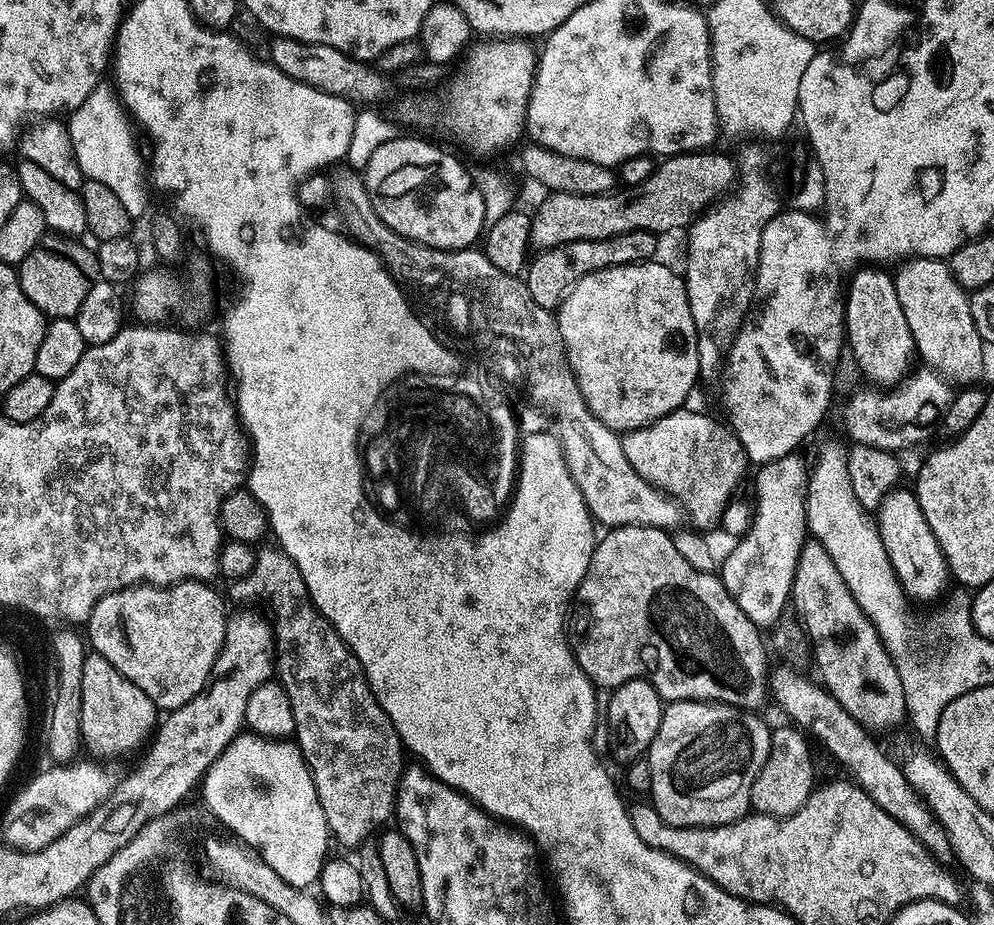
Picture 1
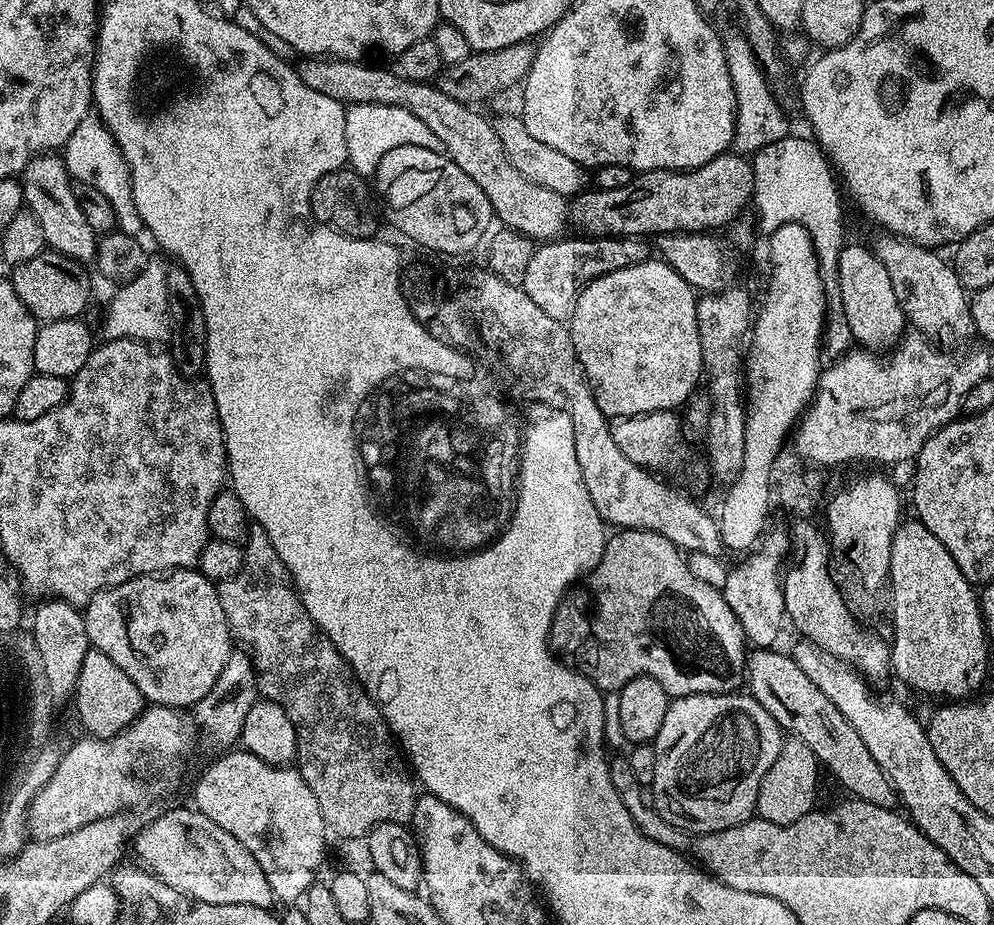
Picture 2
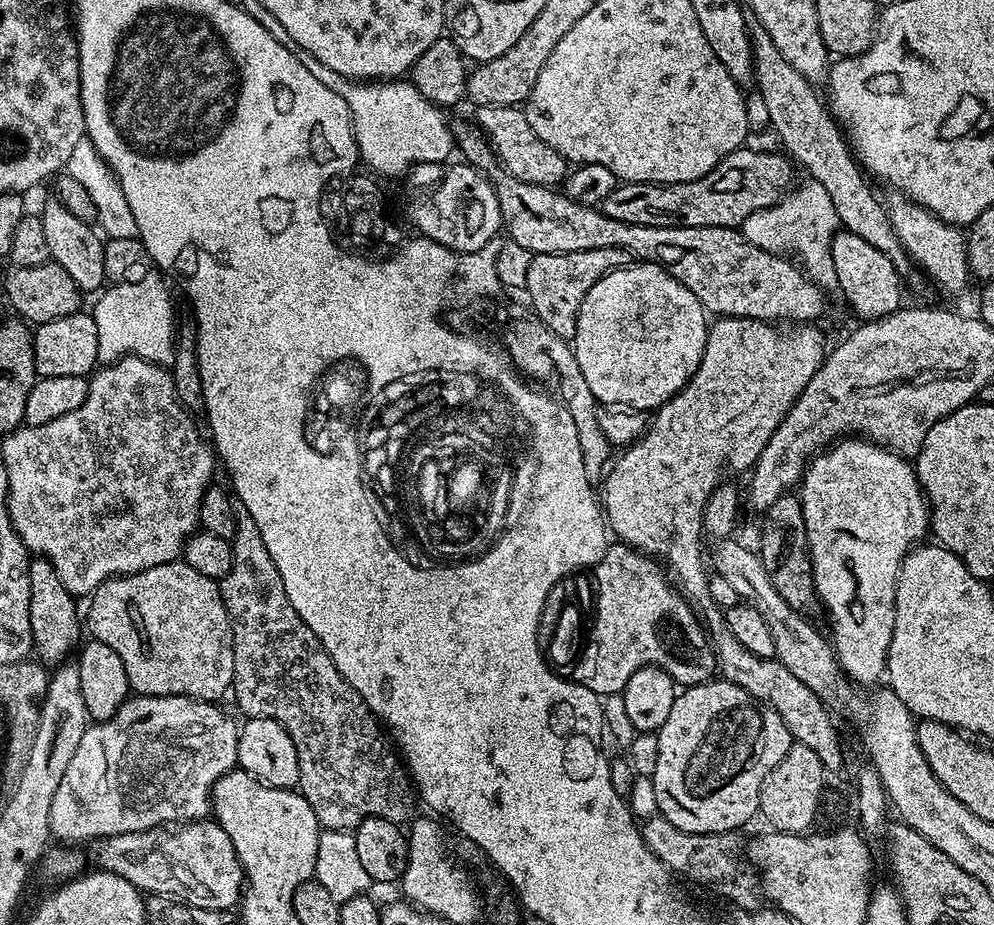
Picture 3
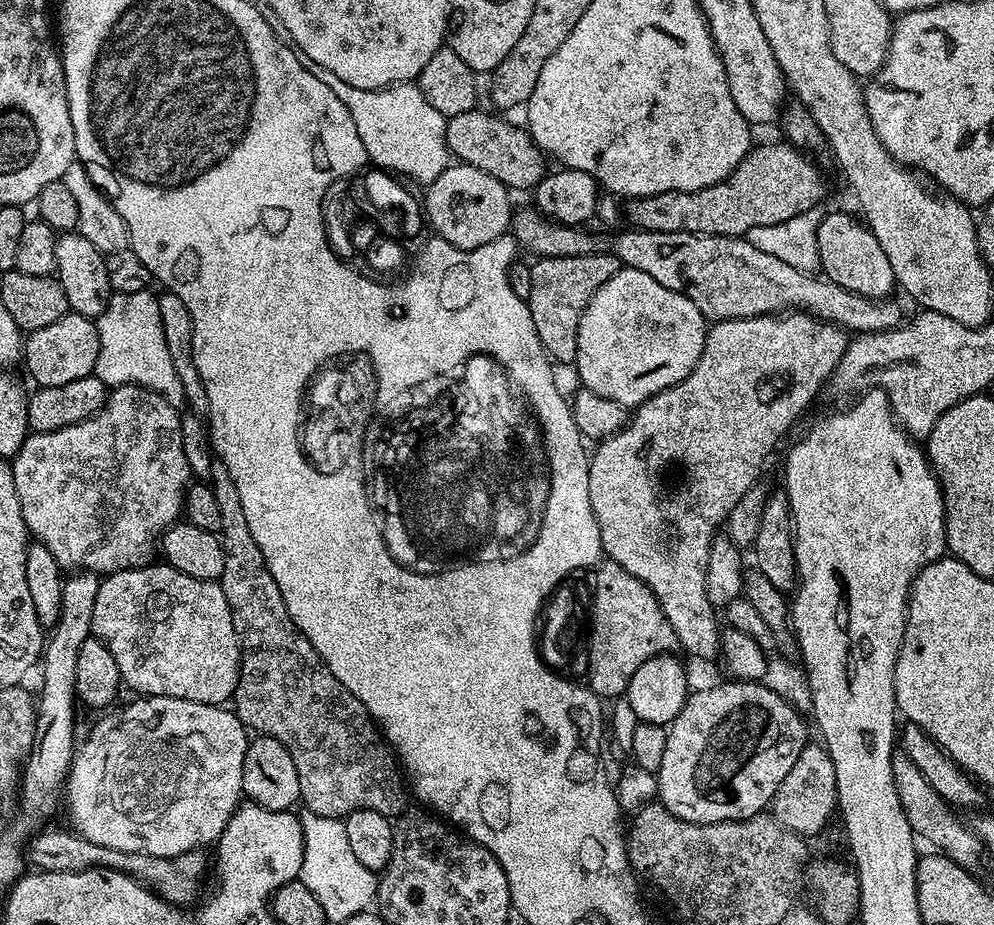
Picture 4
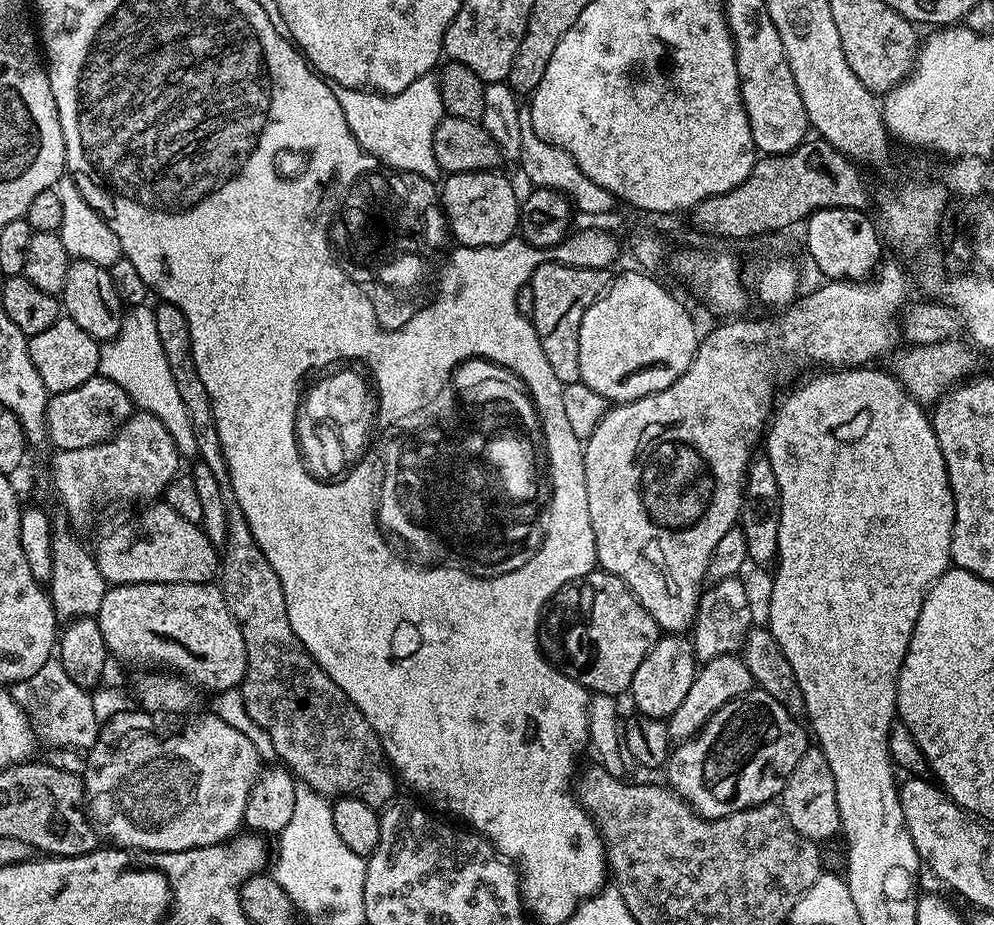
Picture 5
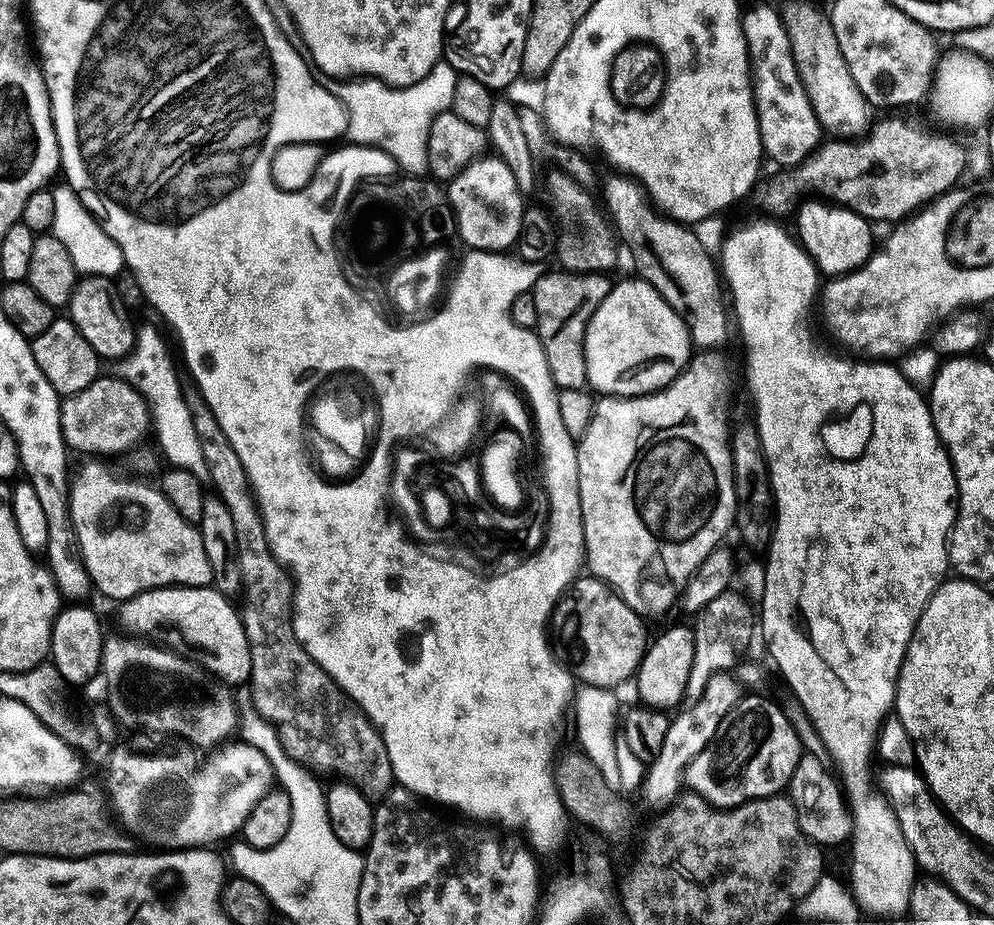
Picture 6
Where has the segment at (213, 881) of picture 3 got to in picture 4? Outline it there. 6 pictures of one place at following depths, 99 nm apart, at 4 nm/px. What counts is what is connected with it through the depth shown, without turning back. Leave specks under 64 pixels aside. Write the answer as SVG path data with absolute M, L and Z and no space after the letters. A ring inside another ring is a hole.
M75 831L68 832L42 832L38 836L33 835L26 844L26 860L33 869L41 872L85 872L87 868L115 868L117 872L124 872L140 881L145 888L156 893L161 900L166 900L170 904L177 906L188 906L192 899L200 892L200 883L204 880L204 867L209 867L210 860L203 856L204 852L193 850L191 852L183 852L177 856L147 856L144 852L119 852L113 848L103 848L94 842L84 840L81 836L77 836Z

